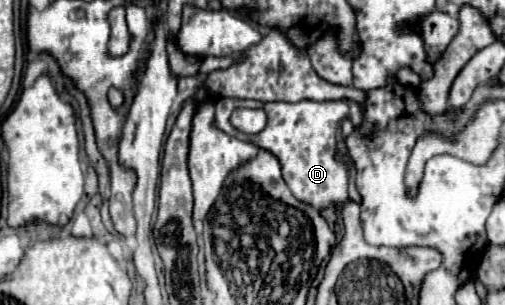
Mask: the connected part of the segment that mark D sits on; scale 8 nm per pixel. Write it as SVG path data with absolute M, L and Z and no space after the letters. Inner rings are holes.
M219 98L215 102L215 124L229 136L239 140L253 142L255 146L277 156L283 172L283 180L299 202L305 202L317 210L335 206L339 212L347 204L347 168L343 162L335 160L335 144L341 122L347 118L347 102L313 102L301 100L297 104L289 102L251 102L251 100L233 100ZM235 108L263 108L267 114L267 126L253 136L247 136L231 126L229 118Z

